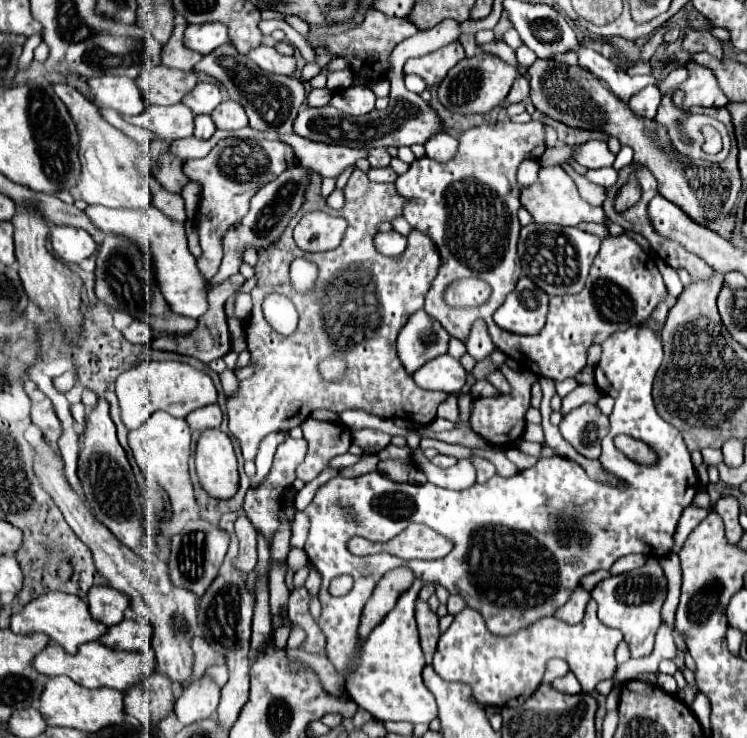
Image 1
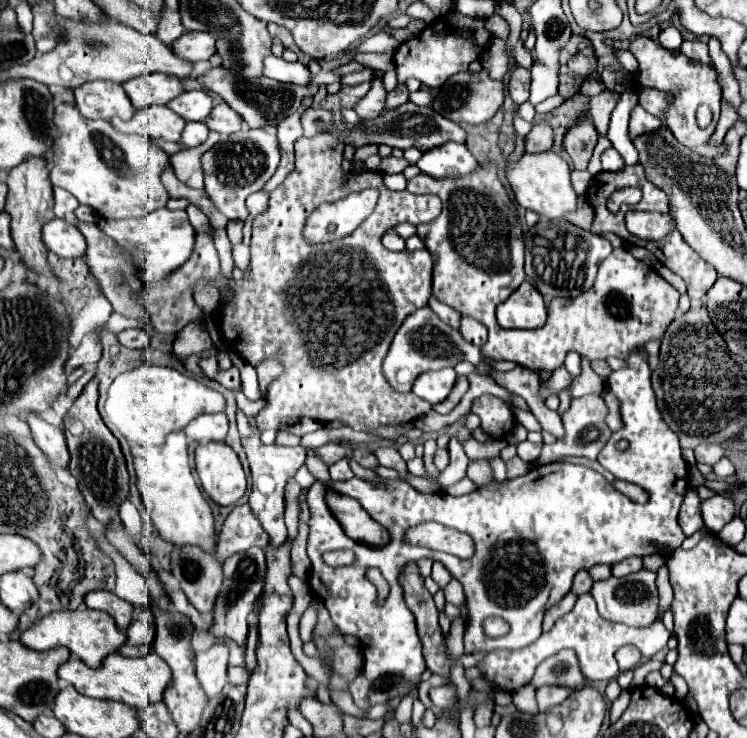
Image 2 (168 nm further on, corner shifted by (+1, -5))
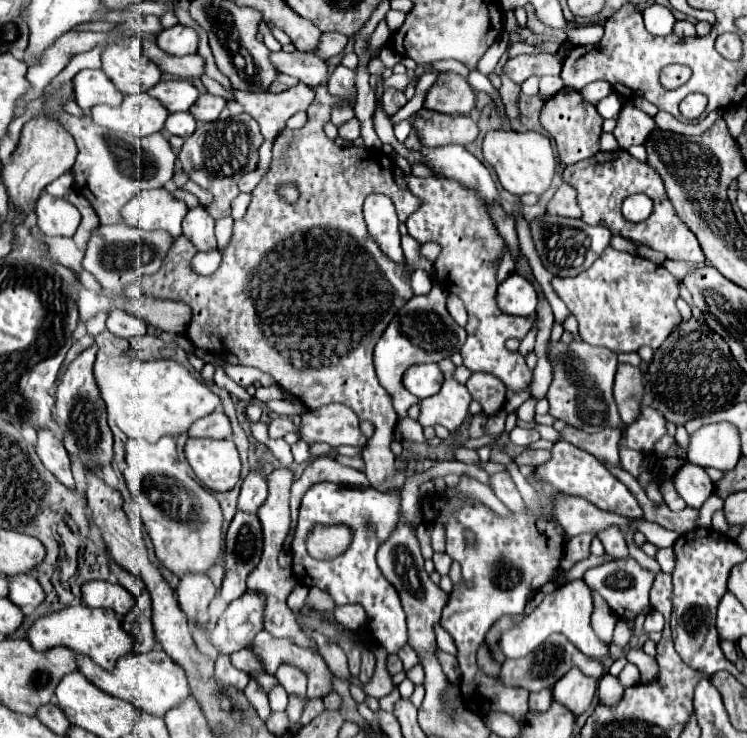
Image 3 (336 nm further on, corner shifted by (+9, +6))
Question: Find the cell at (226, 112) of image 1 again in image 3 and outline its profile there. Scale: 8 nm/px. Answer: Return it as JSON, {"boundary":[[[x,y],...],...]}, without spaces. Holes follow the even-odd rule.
{"boundary":[[[204,93],[198,97],[198,105],[194,105],[194,109],[190,109],[190,113],[196,117],[196,121],[216,121],[224,107],[226,107],[224,97]]]}

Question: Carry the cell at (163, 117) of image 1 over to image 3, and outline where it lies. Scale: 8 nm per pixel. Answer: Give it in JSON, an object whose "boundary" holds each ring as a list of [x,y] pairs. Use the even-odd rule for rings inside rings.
{"boundary":[[[148,93],[126,95],[120,107],[96,105],[90,113],[98,125],[130,137],[154,135],[168,119],[168,109]]]}

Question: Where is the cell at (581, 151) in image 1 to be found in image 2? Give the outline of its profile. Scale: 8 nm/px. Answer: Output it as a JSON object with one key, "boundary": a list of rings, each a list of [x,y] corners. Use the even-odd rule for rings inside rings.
{"boundary":[[[608,148],[604,154],[602,154],[602,168],[606,172],[616,172],[620,168],[624,168],[624,158],[618,154],[616,148]]]}

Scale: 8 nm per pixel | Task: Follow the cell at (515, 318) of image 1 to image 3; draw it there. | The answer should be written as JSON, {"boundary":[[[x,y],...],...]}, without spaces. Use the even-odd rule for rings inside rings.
{"boundary":[[[512,273],[500,283],[496,303],[498,303],[498,309],[508,315],[530,317],[530,315],[534,315],[538,297],[536,297],[536,291],[530,281],[526,281],[518,273]]]}

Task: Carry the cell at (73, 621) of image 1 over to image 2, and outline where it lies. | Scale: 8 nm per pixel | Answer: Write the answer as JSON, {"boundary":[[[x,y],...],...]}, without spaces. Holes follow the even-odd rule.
{"boundary":[[[78,608],[78,610],[58,610],[44,616],[30,630],[22,632],[20,642],[32,650],[42,650],[42,652],[66,646],[74,656],[82,658],[90,668],[98,668],[102,666],[102,660],[108,654],[114,654],[126,642],[126,634],[114,624],[114,618],[108,616],[106,612]]]}

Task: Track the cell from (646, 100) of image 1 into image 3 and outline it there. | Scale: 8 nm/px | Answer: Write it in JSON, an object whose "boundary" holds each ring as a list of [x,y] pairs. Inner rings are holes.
{"boundary":[[[632,101],[622,103],[618,125],[614,129],[614,137],[620,143],[620,149],[628,149],[630,145],[642,145],[652,129],[654,129],[654,117],[636,109]]]}

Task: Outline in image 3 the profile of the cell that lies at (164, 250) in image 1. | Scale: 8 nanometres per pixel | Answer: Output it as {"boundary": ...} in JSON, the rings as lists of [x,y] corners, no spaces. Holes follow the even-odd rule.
{"boundary":[[[166,189],[138,193],[122,211],[126,225],[150,231],[166,231],[172,239],[182,235],[182,219],[188,213],[184,201],[170,197]]]}

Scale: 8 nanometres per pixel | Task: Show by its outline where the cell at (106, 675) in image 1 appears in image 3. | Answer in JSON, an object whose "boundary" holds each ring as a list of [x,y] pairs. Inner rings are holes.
{"boundary":[[[156,641],[154,649],[150,653],[126,653],[122,655],[114,669],[102,669],[100,665],[96,665],[90,657],[86,655],[76,655],[76,667],[78,671],[90,681],[94,683],[98,689],[106,691],[112,697],[124,699],[128,703],[132,703],[136,709],[152,713],[156,717],[164,717],[166,709],[178,705],[180,701],[186,699],[186,695],[190,693],[188,689],[188,681],[186,681],[186,673],[180,665],[176,665],[166,653],[164,653],[161,644]]]}

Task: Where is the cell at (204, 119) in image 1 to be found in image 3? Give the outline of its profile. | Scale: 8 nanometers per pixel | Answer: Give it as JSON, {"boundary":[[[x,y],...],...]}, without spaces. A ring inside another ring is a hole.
{"boundary":[[[170,113],[164,129],[170,135],[178,135],[186,139],[196,131],[196,119],[192,117],[192,113]]]}

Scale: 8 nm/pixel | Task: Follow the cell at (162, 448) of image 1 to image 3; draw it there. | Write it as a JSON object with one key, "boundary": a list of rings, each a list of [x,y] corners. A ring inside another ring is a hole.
{"boundary":[[[164,435],[156,443],[148,443],[144,439],[128,439],[126,441],[126,471],[124,479],[132,493],[132,499],[140,507],[140,517],[150,533],[150,539],[156,549],[156,557],[178,577],[184,573],[206,573],[216,561],[222,547],[222,511],[218,501],[210,491],[200,487],[186,469],[178,461],[176,439],[172,435]]]}

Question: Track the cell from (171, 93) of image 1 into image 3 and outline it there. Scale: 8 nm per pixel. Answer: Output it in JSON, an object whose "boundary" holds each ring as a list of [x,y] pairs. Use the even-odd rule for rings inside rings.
{"boundary":[[[124,37],[102,51],[102,71],[124,93],[148,91],[160,81],[160,69],[142,55],[138,37]]]}

